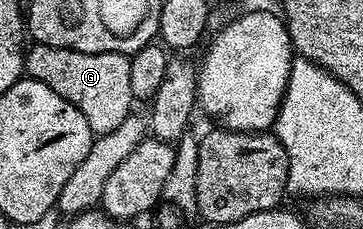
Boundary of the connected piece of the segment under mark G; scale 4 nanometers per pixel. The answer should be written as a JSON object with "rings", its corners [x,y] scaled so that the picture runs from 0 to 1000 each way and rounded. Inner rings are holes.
{"rings":[[[83,192],[69,231],[66,314],[94,336],[107,362],[129,362],[140,397],[174,415],[218,485],[229,485],[229,520],[251,555],[262,590],[317,572],[322,555],[361,498],[372,459],[372,428],[361,415],[361,275],[355,249],[339,231],[231,231],[160,197]]]}

